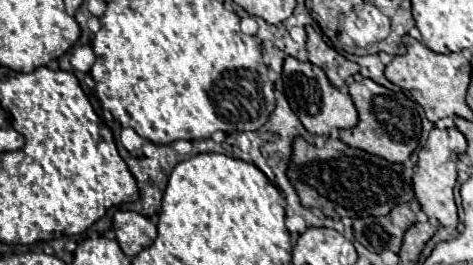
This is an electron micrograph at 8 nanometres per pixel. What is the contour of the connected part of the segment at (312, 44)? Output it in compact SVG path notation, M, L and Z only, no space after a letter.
M305 27L307 31L307 55L309 62L317 67L321 67L327 75L327 79L331 81L331 85L335 87L343 87L345 81L359 73L359 65L345 59L343 55L339 55L331 45L327 45L323 41L323 37L319 33L315 33L313 27Z

